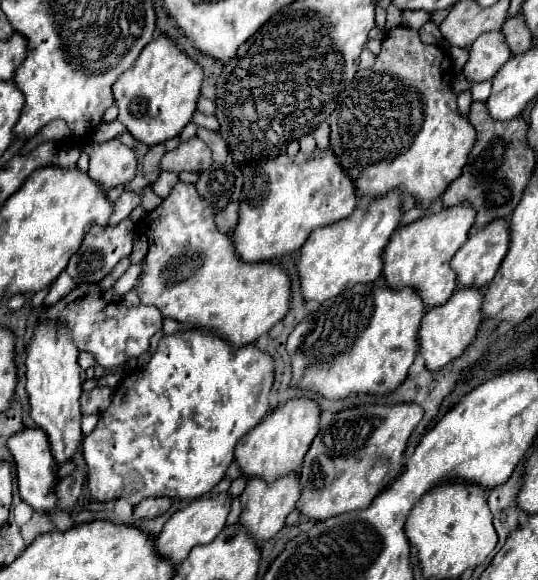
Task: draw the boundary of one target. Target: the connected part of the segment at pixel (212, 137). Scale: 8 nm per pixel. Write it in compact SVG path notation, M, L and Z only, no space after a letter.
M198 128L198 138L206 142L206 146L212 152L212 160L214 162L220 162L220 164L226 162L228 146L226 146L226 142L222 140L222 136L218 132L212 132L212 130L206 130L206 128Z

